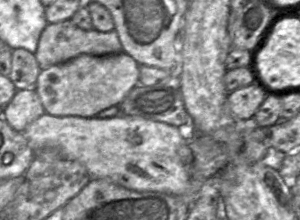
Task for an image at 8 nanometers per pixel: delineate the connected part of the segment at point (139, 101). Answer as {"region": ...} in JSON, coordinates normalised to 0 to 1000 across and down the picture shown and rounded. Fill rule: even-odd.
{"region":[[[597,355],[550,386],[460,382],[393,486],[403,523],[463,527],[587,577],[627,550],[627,514],[597,409]]]}

